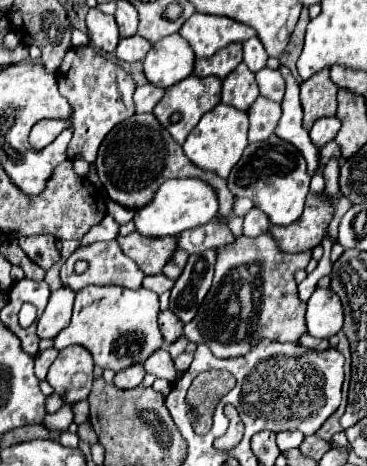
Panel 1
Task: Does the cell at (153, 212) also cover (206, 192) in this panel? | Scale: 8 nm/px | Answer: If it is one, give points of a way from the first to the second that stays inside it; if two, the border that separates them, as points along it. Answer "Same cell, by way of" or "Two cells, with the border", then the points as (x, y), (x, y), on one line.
Same cell, by way of (178, 191)

